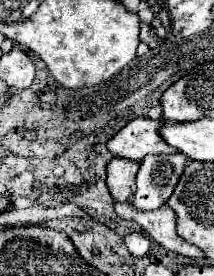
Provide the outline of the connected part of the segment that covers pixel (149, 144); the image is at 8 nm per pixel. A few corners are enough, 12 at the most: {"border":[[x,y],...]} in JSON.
{"border":[[135,118],[107,148],[141,162],[147,154],[173,154],[161,140],[159,120]]}

